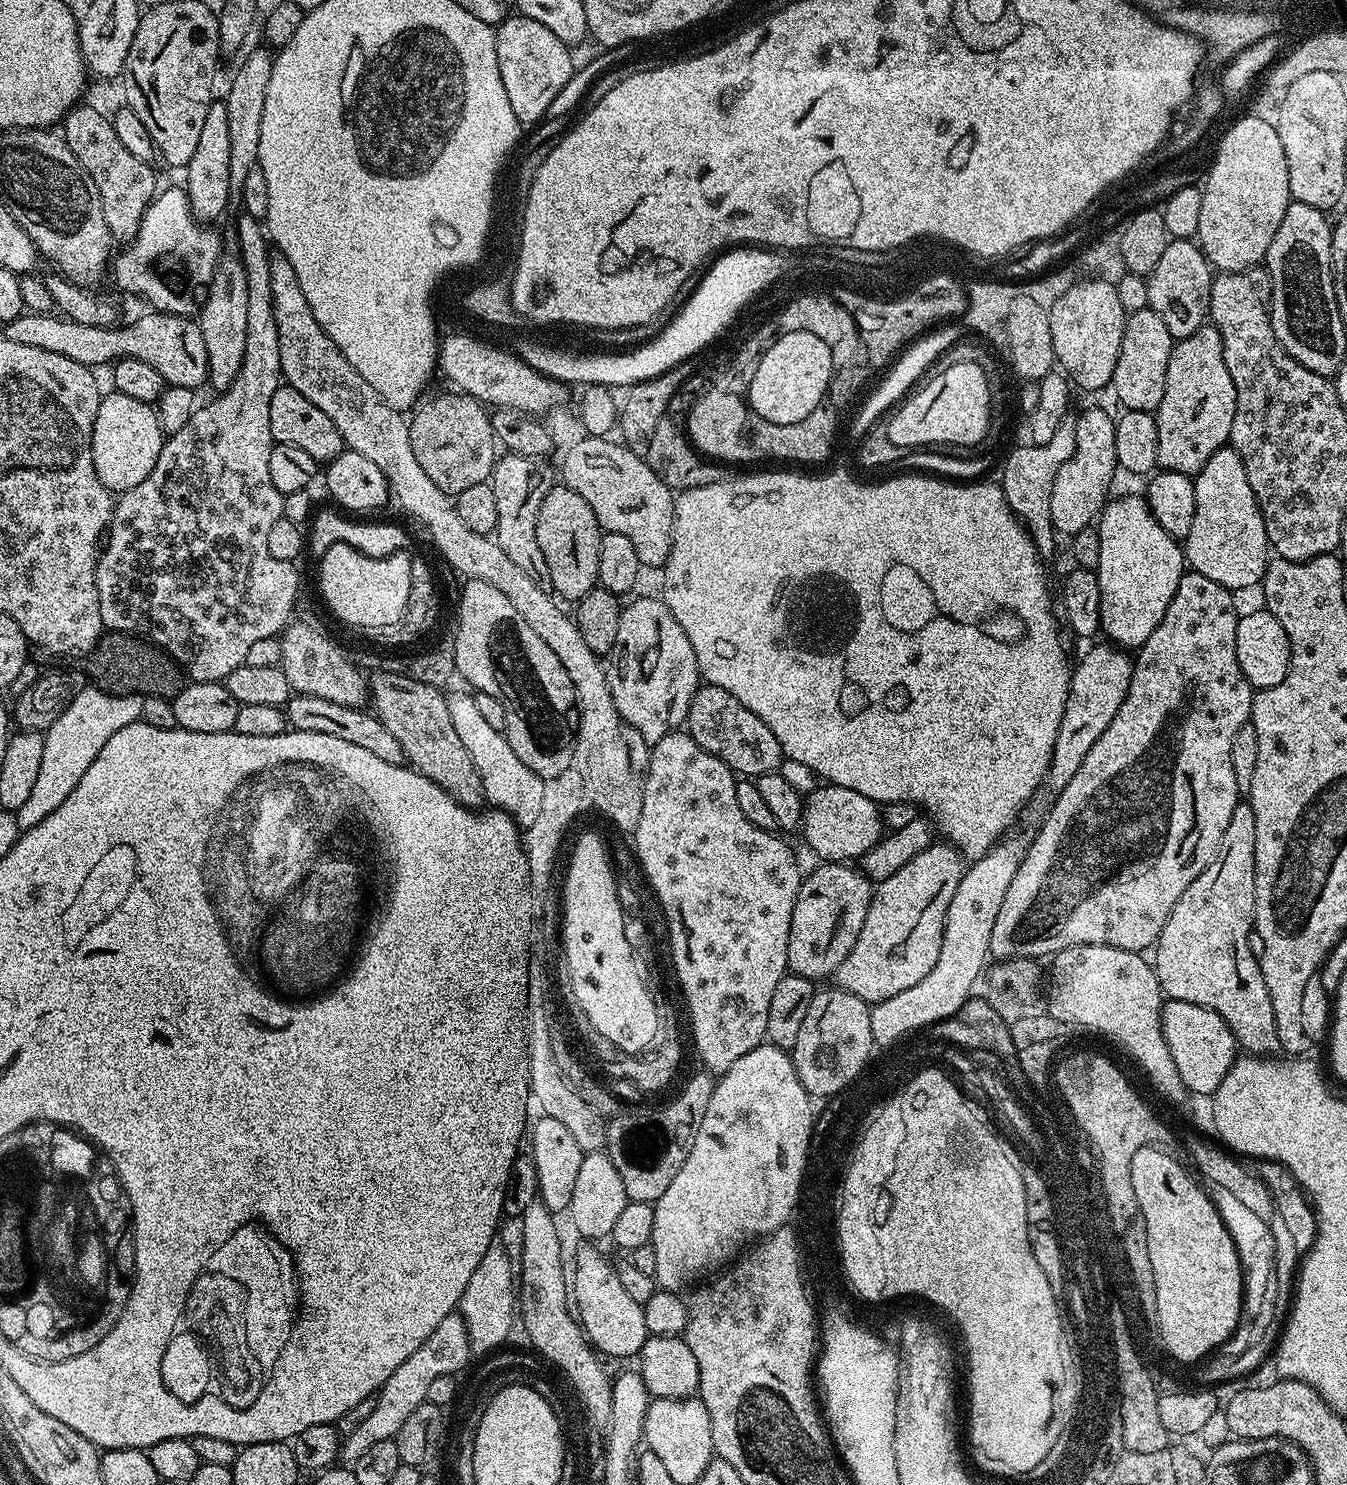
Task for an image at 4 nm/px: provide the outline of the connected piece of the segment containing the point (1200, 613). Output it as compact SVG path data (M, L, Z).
M1185 571L1178 582L1178 590L1166 606L1166 614L1158 626L1154 626L1154 634L1146 638L1144 645L1135 653L1132 665L1132 681L1130 690L1118 706L1118 714L1114 714L1114 722L1106 726L1102 738L1090 746L1090 754L1082 758L1082 766L1078 766L1078 774L1066 782L1061 792L1055 793L1052 809L1040 829L1035 829L1032 845L1028 848L1026 858L1014 878L1010 882L1010 890L1006 890L1006 898L998 910L998 918L994 922L994 934L990 934L990 953L997 961L1017 958L1045 958L1061 952L1064 948L1079 944L1105 944L1111 948L1121 948L1131 952L1143 953L1144 948L1151 949L1156 939L1162 934L1162 926L1166 926L1166 918L1174 910L1178 898L1186 891L1186 886L1206 870L1206 866L1218 852L1218 842L1222 842L1222 833L1230 826L1230 814L1241 799L1242 788L1236 785L1236 768L1232 765L1232 747L1236 744L1236 735L1245 731L1252 714L1252 698L1254 689L1238 666L1238 650L1236 649L1236 621L1238 611L1232 601L1233 593L1218 582L1210 582L1206 574Z

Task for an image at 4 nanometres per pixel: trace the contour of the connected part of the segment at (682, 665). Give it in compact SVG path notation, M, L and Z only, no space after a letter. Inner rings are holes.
M644 596L633 604L623 605L618 622L618 638L616 647L610 653L612 665L607 665L610 698L614 698L614 706L618 714L631 728L636 728L649 746L656 744L666 734L677 731L687 721L690 702L696 689L702 683L700 667L694 654L694 646L690 646L690 638L686 638L686 630L674 618L674 614L663 599Z

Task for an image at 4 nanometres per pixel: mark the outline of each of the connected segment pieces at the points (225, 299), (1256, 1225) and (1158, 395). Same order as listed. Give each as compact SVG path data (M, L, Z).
M238 258L221 259L210 282L206 302L198 313L202 342L206 342L209 385L225 390L240 373L242 356L246 354L246 270Z
M1208 1184L1206 1188L1212 1204L1216 1207L1216 1213L1222 1218L1230 1238L1234 1242L1234 1250L1238 1254L1240 1274L1244 1277L1244 1294L1240 1301L1240 1317L1236 1328L1225 1338L1218 1352L1222 1356L1237 1356L1243 1354L1257 1335L1256 1319L1264 1312L1264 1303L1268 1300L1268 1283L1272 1280L1272 1271L1276 1268L1276 1236L1272 1233L1273 1225L1269 1221L1258 1218L1254 1210L1242 1206L1238 1197L1225 1190L1222 1186Z
M1143 308L1125 319L1118 366L1114 366L1110 385L1125 409L1155 413L1166 390L1166 366L1170 362L1173 343L1170 330L1166 330L1166 322L1158 318L1153 308Z

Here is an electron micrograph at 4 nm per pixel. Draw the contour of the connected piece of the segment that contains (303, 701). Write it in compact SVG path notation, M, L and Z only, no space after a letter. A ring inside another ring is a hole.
M296 694L286 705L286 715L289 725L297 732L342 738L346 742L351 742L353 746L359 746L362 750L374 754L374 758L382 758L382 762L405 763L404 751L398 743L398 738L394 738L394 734L390 734L390 730L382 726L382 722L375 714L364 708L338 706L338 702L326 702L326 698Z

